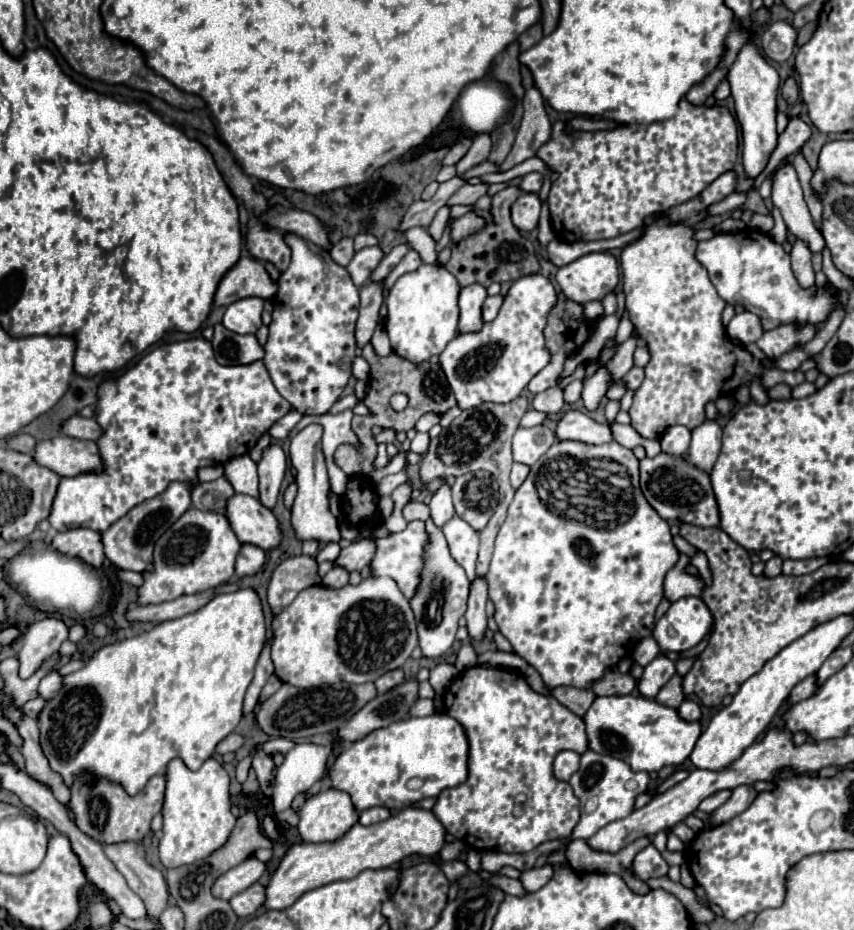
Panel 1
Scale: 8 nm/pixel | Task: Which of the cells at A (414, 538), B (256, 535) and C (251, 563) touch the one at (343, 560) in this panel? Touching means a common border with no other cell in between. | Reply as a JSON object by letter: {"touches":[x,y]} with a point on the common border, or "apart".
{"A":{"touches":[374,550]},"B":"apart","C":"apart"}

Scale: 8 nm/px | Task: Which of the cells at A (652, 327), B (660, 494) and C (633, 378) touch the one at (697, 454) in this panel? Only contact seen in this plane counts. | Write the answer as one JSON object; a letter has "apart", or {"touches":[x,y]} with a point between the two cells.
{"A":{"touches":[699,425]},"B":{"touches":[697,467]},"C":"apart"}

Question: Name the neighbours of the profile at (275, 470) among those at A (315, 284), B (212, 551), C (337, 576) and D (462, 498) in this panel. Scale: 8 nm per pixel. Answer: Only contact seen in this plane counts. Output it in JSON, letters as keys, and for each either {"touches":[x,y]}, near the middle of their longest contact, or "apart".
{"A":"apart","B":"apart","C":"apart","D":"apart"}

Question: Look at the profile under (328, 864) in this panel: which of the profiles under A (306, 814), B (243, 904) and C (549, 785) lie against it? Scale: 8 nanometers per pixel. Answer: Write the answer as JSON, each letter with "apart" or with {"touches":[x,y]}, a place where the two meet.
{"A":{"touches":[330,840]},"B":{"touches":[264,896]},"C":{"touches":[439,821]}}

